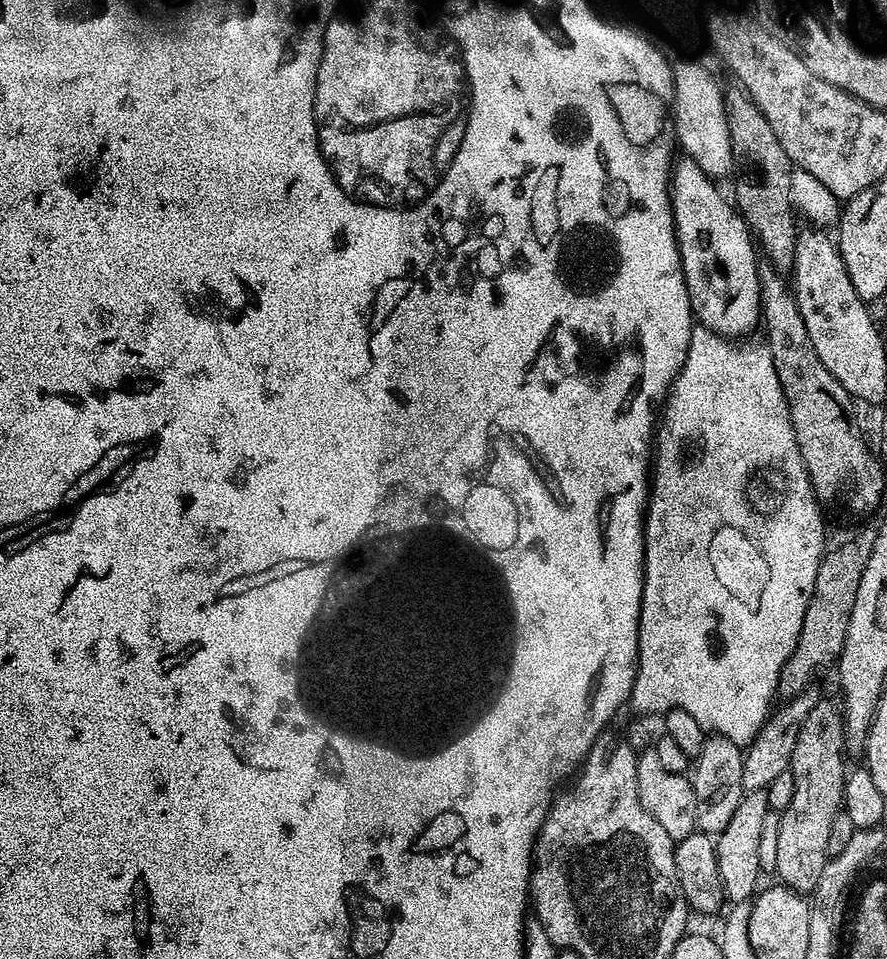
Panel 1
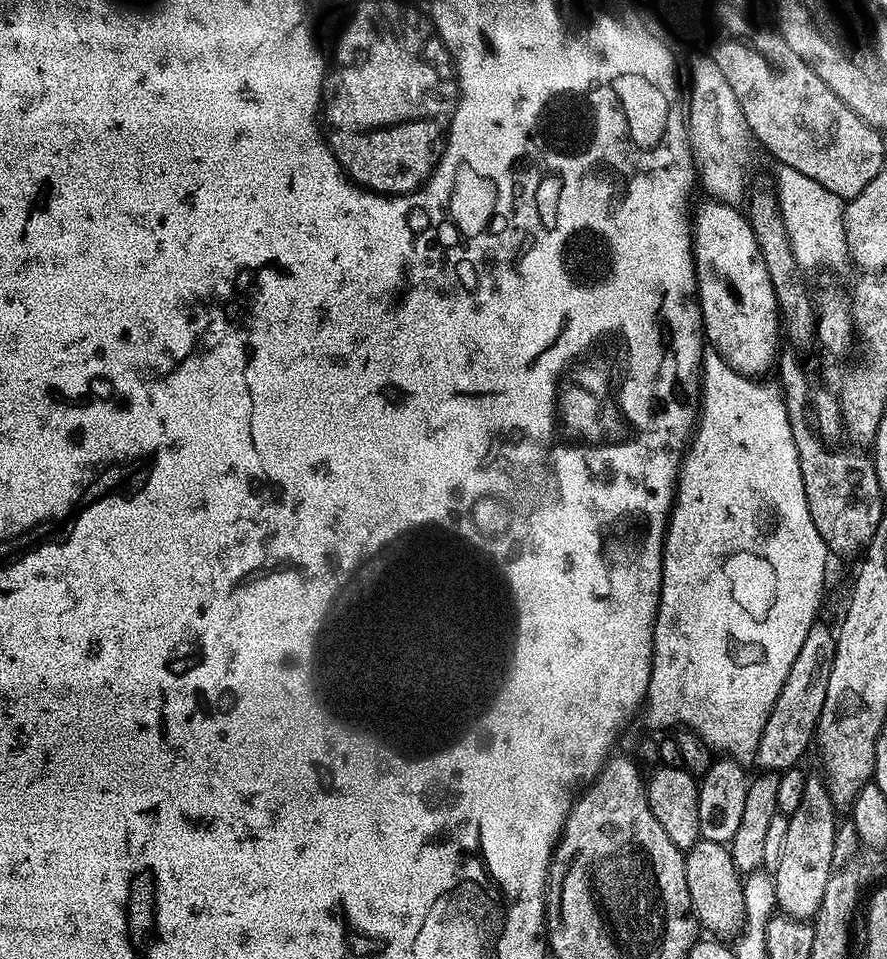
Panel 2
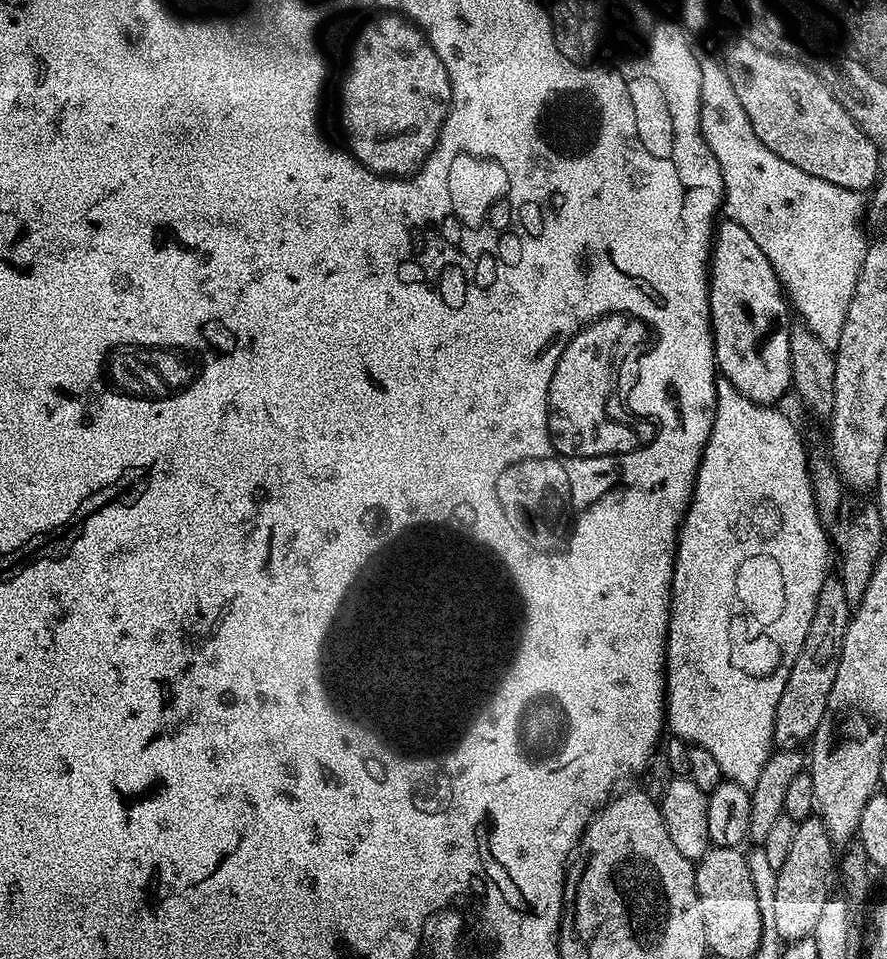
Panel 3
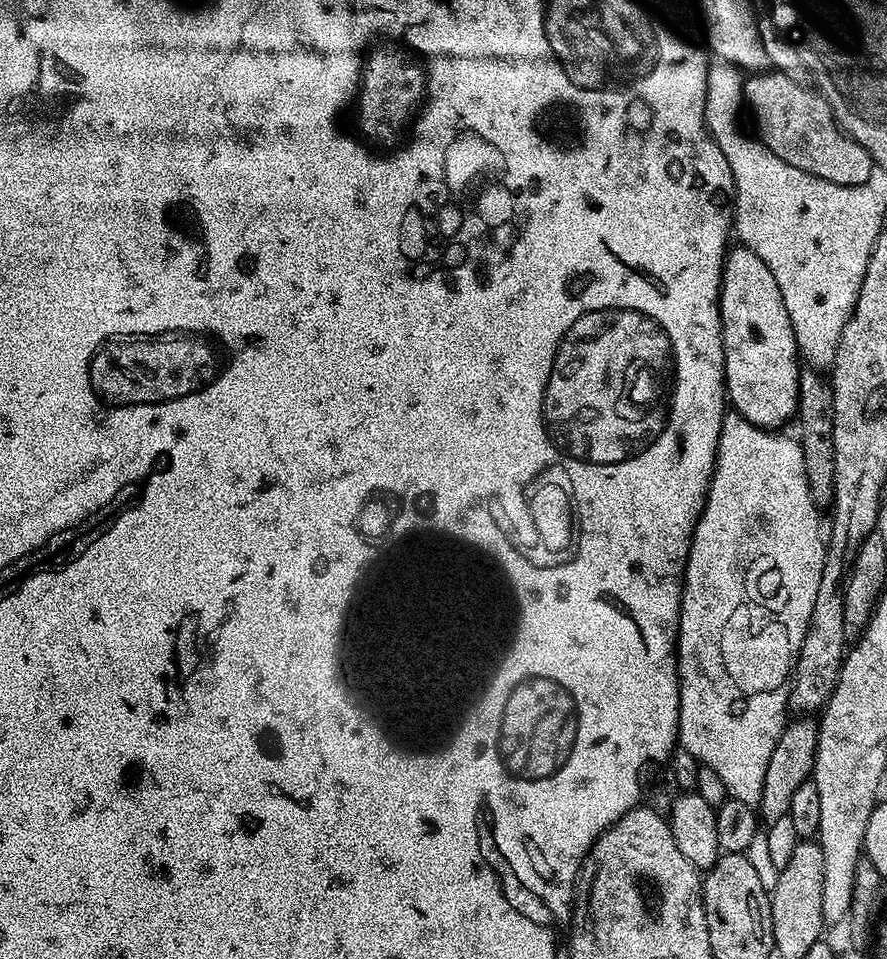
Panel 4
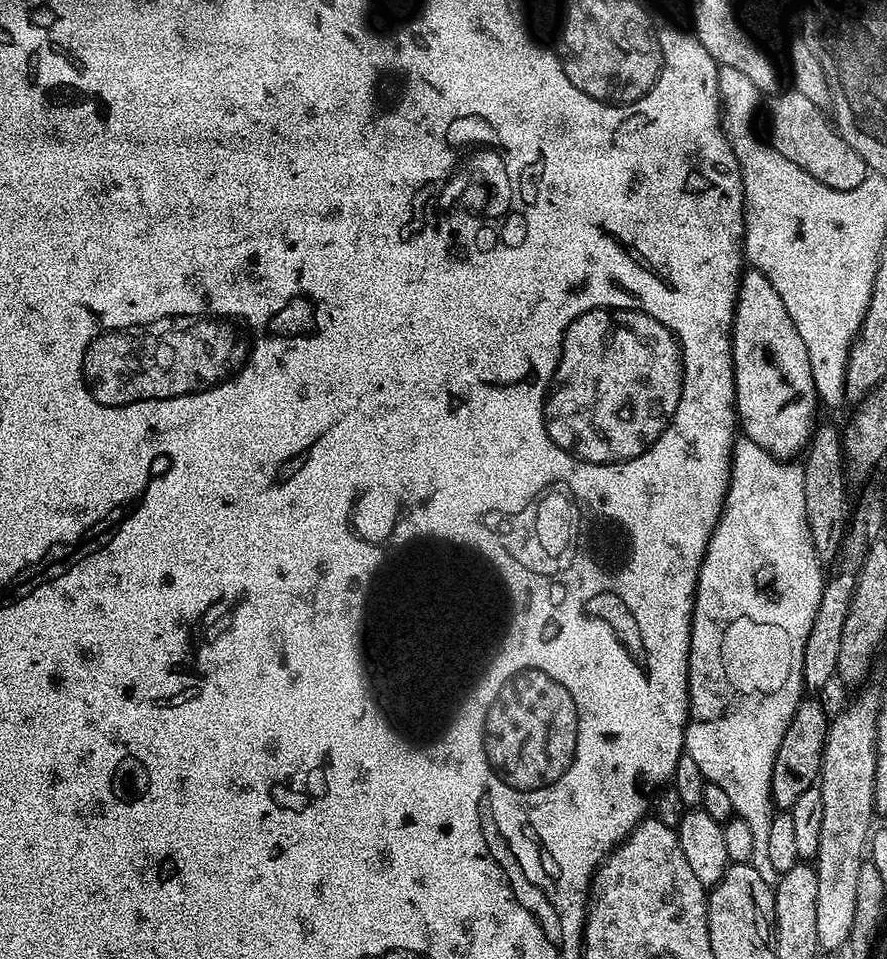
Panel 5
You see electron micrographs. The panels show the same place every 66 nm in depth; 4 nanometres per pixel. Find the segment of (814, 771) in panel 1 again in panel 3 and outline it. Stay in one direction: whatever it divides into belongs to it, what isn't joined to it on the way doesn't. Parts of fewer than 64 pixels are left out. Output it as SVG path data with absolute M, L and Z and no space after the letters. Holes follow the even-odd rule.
M809 818L797 823L794 840L790 842L790 851L786 854L786 862L782 862L782 866L777 869L775 880L774 924L772 928L781 941L801 940L811 936L814 929L817 928L822 908L830 898L828 878L832 868L832 851L834 851L834 845L823 822L818 818Z

